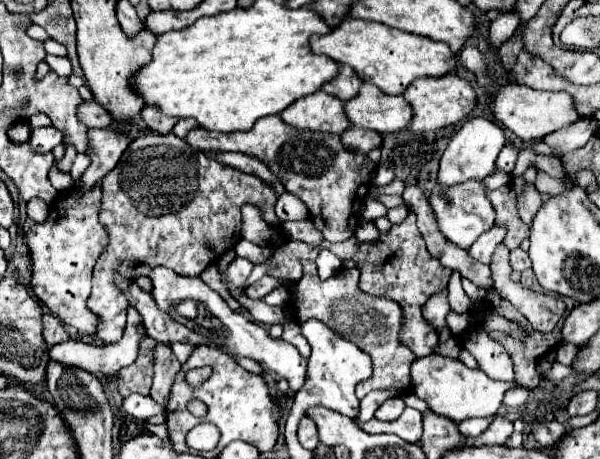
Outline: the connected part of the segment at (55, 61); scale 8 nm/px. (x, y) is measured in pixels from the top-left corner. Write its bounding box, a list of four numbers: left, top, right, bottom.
[45,56,73,76]

